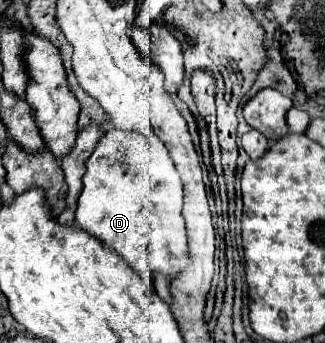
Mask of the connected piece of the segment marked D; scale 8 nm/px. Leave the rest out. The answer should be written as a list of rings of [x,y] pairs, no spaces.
[[[107,131],[85,161],[81,183],[75,221],[117,251],[139,277],[143,277],[143,235],[149,239],[151,267],[163,273],[187,267],[187,235],[181,215],[183,187],[165,145],[157,137],[145,139],[135,133]]]

